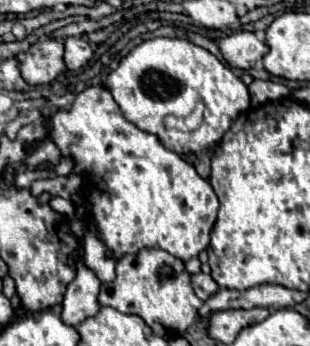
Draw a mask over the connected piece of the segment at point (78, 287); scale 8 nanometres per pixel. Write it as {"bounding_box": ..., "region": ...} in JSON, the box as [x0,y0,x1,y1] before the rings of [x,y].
{"bounding_box":[60,258,100,328],"region":[[[78,258],[78,262],[76,262],[76,278],[68,284],[68,290],[66,290],[64,302],[62,302],[64,310],[62,310],[60,318],[66,324],[76,328],[82,320],[96,316],[100,312],[98,290],[100,290],[100,280]]]}

